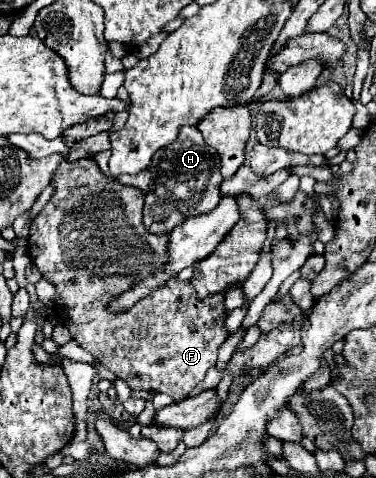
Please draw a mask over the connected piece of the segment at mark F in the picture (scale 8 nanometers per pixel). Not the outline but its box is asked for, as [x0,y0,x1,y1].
[28,158,226,402]

